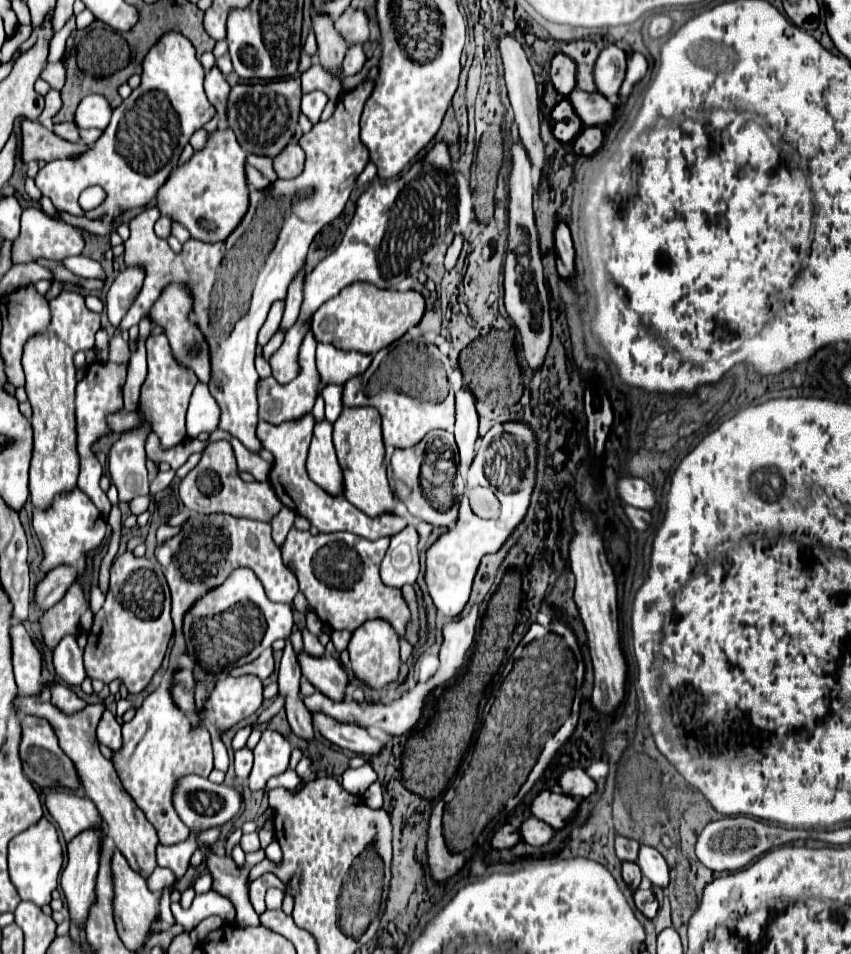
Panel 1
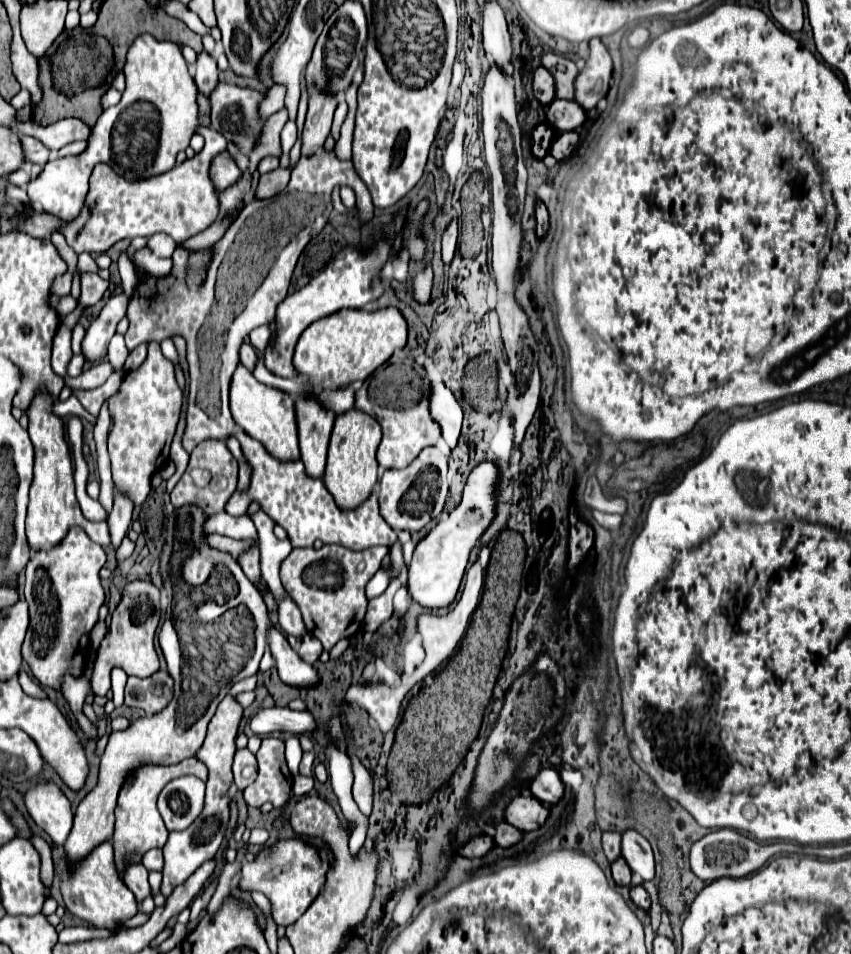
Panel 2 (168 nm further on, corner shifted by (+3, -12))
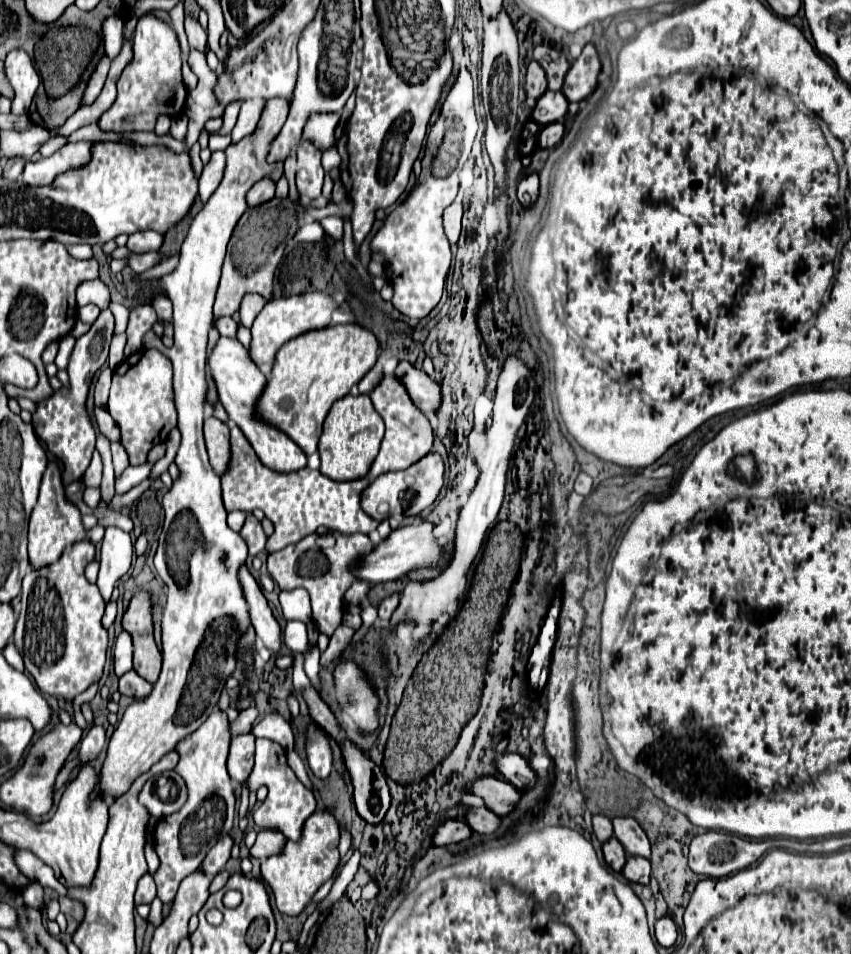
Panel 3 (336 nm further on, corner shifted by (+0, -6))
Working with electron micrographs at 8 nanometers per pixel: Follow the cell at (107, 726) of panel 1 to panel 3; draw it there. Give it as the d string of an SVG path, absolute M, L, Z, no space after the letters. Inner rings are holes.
M77 541L63 551L59 561L39 571L29 571L21 585L21 611L15 627L15 645L23 655L25 669L45 695L73 701L101 679L107 651L107 629L101 625L105 611L97 585L91 585L83 571L95 559L89 541Z

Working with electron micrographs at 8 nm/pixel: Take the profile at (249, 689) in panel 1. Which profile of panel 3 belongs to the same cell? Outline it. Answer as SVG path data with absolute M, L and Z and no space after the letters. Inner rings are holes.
M213 711L207 721L199 727L199 731L193 731L191 735L187 735L187 739L183 739L183 743L179 743L179 747L175 749L179 753L179 763L175 767L175 771L185 779L187 783L187 803L173 815L161 817L155 823L155 831L153 831L153 847L155 853L159 855L159 869L153 873L155 885L157 885L157 897L163 903L171 903L179 883L191 875L191 871L195 871L207 851L217 843L217 839L221 835L227 835L233 827L233 813L235 813L235 795L233 795L233 787L231 787L231 779L227 773L227 755L229 755L229 743L231 743L231 735L229 735L229 719L225 717L223 711Z

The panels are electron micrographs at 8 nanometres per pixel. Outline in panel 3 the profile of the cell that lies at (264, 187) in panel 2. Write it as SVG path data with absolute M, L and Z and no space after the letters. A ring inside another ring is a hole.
M261 179L259 183L255 183L249 193L247 193L247 205L249 207L257 207L259 203L271 201L275 195L275 183L271 179Z

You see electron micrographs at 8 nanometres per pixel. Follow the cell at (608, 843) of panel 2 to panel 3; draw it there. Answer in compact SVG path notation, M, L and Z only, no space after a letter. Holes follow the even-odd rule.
M593 815L593 831L601 843L605 843L613 835L611 819L605 815Z

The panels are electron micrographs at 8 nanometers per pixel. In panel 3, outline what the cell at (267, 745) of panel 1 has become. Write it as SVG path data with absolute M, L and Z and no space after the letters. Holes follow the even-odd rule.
M257 739L257 751L255 751L255 767L249 777L249 789L257 791L261 785L267 785L269 795L263 801L263 805L255 811L255 825L267 827L267 829L279 829L285 833L287 839L295 841L299 839L303 831L303 823L313 815L315 811L315 797L309 789L299 783L295 773L285 763L285 751L273 743L271 739Z

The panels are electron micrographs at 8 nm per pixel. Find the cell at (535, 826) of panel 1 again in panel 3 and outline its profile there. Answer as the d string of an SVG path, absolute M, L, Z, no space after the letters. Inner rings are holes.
M471 807L465 813L465 821L471 827L471 831L477 833L493 833L499 825L499 817L485 807Z

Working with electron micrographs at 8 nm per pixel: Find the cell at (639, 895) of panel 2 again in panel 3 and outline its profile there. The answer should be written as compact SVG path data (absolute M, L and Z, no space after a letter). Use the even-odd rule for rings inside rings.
M629 857L627 863L623 865L623 871L625 879L633 881L633 883L643 883L643 885L649 885L649 879L651 879L651 865L647 859L643 857Z

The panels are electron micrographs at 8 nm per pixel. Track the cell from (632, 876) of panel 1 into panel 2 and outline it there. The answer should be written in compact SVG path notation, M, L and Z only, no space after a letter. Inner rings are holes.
M620 857L612 863L612 877L616 885L630 885L632 883L632 871L628 869L628 863Z

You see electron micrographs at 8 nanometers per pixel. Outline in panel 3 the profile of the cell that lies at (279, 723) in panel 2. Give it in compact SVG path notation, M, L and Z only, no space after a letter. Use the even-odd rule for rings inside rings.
M253 707L253 709L239 711L237 721L231 721L231 723L229 723L231 737L235 737L235 735L239 735L239 733L247 733L247 731L251 731L255 719L257 719L257 709L255 709L255 707Z

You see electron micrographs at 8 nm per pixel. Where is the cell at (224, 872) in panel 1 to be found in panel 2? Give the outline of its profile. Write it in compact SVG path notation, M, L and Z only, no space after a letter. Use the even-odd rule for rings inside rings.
M282 839L272 849L264 849L254 863L242 865L242 877L238 881L238 889L242 893L260 891L264 893L274 907L274 921L278 925L290 925L294 923L316 899L322 883L324 883L326 863L322 857L318 857L316 849L308 845L308 841L294 839Z

